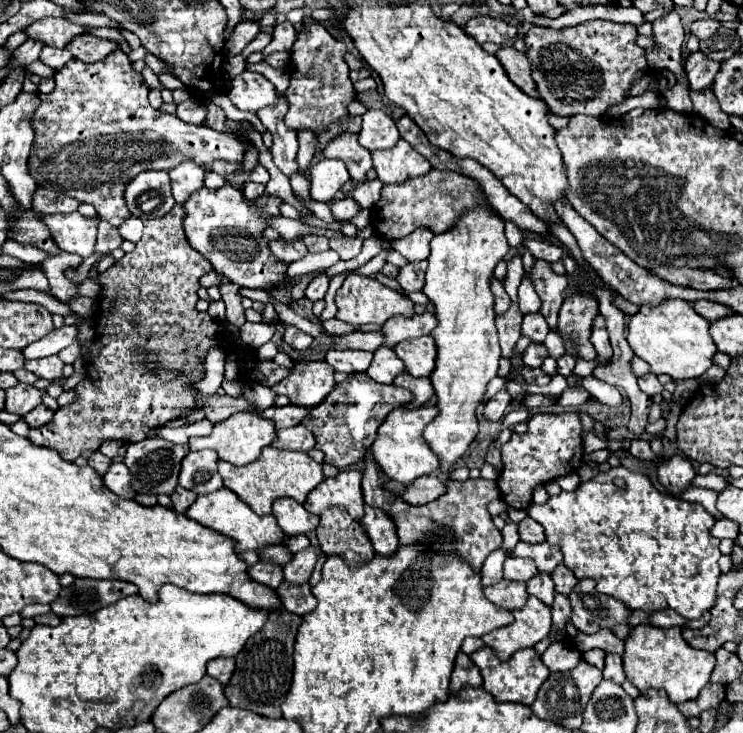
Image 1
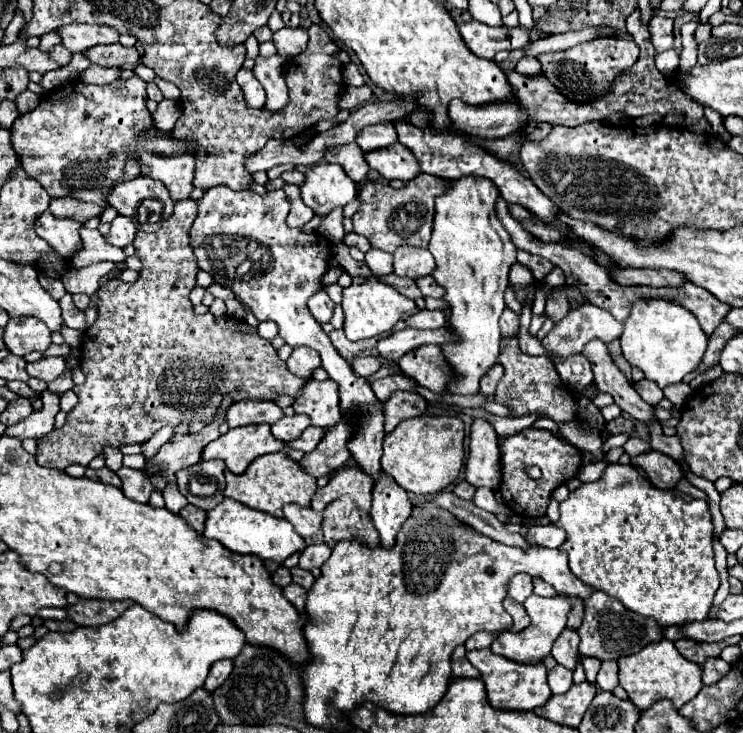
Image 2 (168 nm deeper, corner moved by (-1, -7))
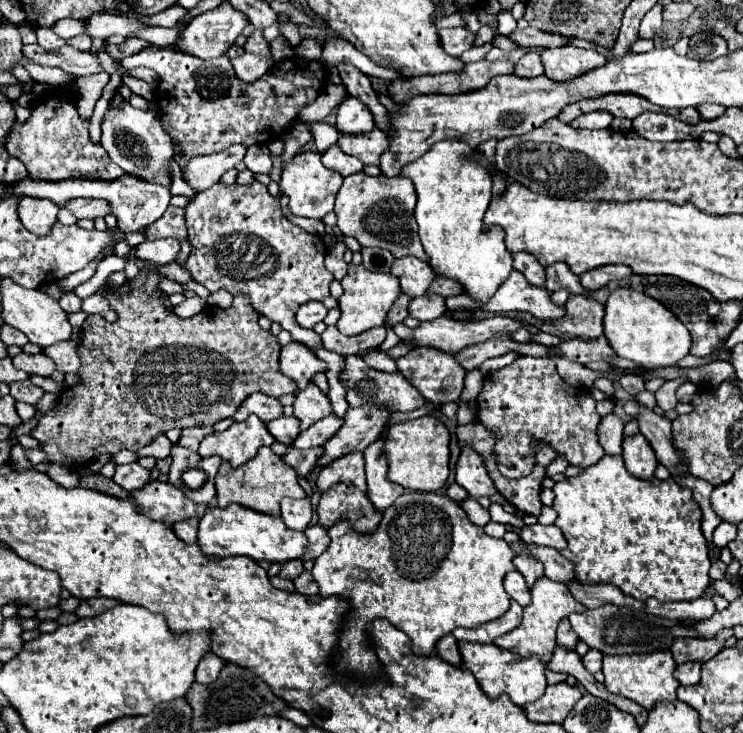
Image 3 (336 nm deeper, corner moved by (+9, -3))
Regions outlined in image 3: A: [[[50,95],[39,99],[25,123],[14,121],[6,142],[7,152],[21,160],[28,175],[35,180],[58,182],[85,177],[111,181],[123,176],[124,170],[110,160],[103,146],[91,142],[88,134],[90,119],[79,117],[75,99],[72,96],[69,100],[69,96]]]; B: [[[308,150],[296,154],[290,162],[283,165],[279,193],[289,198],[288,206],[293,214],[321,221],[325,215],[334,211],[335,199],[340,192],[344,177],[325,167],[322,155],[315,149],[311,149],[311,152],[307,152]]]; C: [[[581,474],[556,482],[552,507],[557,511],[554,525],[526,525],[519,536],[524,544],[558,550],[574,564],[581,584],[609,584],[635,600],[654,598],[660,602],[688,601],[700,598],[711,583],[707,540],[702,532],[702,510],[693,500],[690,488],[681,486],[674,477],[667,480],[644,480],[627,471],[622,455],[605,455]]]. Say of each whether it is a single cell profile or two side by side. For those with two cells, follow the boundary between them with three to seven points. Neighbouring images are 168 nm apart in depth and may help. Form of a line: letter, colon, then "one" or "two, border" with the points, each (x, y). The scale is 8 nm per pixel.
A: one
B: one
C: two, border (554, 525), (558, 527), (566, 539), (566, 545), (559, 552)

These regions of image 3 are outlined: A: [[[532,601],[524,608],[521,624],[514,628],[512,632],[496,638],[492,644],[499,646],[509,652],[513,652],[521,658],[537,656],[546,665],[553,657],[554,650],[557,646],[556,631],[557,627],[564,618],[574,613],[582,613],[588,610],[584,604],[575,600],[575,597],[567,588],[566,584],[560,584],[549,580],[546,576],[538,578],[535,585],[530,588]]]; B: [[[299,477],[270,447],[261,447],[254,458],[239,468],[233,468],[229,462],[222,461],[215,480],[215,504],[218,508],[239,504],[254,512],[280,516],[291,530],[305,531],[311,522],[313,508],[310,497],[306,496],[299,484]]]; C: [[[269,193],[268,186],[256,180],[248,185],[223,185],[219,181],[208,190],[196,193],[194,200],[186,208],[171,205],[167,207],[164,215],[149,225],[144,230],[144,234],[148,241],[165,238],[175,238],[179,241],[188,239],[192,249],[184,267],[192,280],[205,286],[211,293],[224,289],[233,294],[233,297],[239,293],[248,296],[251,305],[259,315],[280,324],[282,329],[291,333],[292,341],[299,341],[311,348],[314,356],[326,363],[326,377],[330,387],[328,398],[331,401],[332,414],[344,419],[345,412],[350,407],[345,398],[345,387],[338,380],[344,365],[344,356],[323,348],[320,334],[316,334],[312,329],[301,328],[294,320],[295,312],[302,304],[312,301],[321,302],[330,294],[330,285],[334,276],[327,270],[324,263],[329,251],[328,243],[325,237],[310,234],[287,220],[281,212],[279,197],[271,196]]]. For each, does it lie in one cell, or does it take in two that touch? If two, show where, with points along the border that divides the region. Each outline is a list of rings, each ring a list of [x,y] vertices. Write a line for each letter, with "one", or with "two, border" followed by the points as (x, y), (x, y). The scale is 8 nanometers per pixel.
A: one
B: two, border (307, 496), (299, 498), (285, 496), (279, 503), (280, 515)
C: two, border (184, 208), (185, 223), (188, 238)

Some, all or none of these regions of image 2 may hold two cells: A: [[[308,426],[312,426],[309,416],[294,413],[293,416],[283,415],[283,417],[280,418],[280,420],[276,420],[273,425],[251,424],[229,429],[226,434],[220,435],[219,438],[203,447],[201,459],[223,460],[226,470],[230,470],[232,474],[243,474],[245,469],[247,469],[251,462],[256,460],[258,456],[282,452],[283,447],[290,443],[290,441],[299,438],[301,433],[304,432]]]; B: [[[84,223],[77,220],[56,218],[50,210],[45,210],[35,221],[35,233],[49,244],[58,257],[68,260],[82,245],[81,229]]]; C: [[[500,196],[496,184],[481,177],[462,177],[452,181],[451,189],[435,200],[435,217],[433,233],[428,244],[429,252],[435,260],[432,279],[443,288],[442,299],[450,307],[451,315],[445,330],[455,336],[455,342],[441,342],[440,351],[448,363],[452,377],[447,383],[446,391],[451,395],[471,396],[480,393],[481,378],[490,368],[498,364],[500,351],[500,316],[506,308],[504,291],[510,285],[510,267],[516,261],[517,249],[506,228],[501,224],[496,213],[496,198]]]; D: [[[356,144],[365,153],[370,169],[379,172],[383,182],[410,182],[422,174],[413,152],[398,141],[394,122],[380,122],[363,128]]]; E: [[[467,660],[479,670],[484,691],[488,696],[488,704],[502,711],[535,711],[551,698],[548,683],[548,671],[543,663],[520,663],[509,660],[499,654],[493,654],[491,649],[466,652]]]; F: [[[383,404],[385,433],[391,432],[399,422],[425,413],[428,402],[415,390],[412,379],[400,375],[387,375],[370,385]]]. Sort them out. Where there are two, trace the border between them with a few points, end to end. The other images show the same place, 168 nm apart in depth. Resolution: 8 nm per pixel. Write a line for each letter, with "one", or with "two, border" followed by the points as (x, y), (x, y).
A: two, border (270, 425), (270, 431), (286, 443)
B: one
C: one
D: two, border (398, 141), (389, 146), (380, 147), (365, 153)
E: one
F: two, border (414, 390), (398, 389), (382, 403)

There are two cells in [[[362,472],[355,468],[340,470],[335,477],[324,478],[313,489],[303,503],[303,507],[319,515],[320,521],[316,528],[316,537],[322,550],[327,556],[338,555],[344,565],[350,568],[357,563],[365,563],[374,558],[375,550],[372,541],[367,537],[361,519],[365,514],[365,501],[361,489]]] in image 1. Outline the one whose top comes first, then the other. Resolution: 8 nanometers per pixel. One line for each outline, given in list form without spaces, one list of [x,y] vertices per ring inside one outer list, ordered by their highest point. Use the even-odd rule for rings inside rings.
[[[355,468],[340,470],[335,477],[324,478],[313,489],[303,503],[303,507],[319,515],[324,509],[340,505],[354,517],[361,520],[365,514],[365,501],[361,489],[362,472]]]
[[[332,506],[324,509],[319,517],[315,533],[320,550],[327,556],[338,555],[348,568],[374,558],[372,541],[367,537],[361,520],[354,520],[346,508]]]

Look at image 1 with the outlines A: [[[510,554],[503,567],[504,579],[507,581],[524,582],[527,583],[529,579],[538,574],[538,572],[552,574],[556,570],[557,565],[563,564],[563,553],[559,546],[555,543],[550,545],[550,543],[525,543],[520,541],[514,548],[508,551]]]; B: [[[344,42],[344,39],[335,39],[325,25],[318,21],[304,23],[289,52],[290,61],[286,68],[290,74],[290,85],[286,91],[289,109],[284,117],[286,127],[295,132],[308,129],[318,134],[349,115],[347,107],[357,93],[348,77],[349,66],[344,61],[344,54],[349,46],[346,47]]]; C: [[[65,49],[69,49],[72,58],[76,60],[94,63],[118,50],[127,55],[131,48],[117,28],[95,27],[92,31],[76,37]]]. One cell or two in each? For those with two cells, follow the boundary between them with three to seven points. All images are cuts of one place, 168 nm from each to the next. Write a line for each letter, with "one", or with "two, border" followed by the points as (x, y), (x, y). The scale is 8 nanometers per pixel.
A: two, border (508, 556), (529, 557), (534, 561), (538, 571)
B: one
C: two, border (86, 34), (95, 34), (102, 38), (109, 38), (120, 49)

